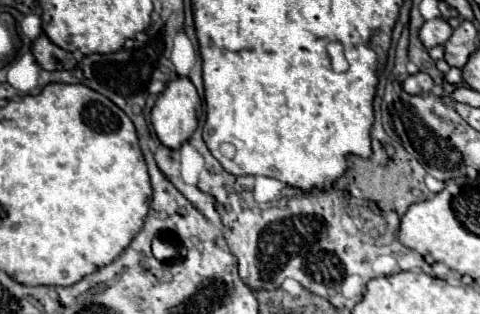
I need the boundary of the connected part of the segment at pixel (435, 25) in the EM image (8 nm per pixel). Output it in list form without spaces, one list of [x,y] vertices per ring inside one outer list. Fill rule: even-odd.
[[[434,18],[430,22],[424,22],[424,26],[420,28],[420,40],[424,42],[426,48],[442,46],[450,36],[452,36],[452,28],[444,18]]]

